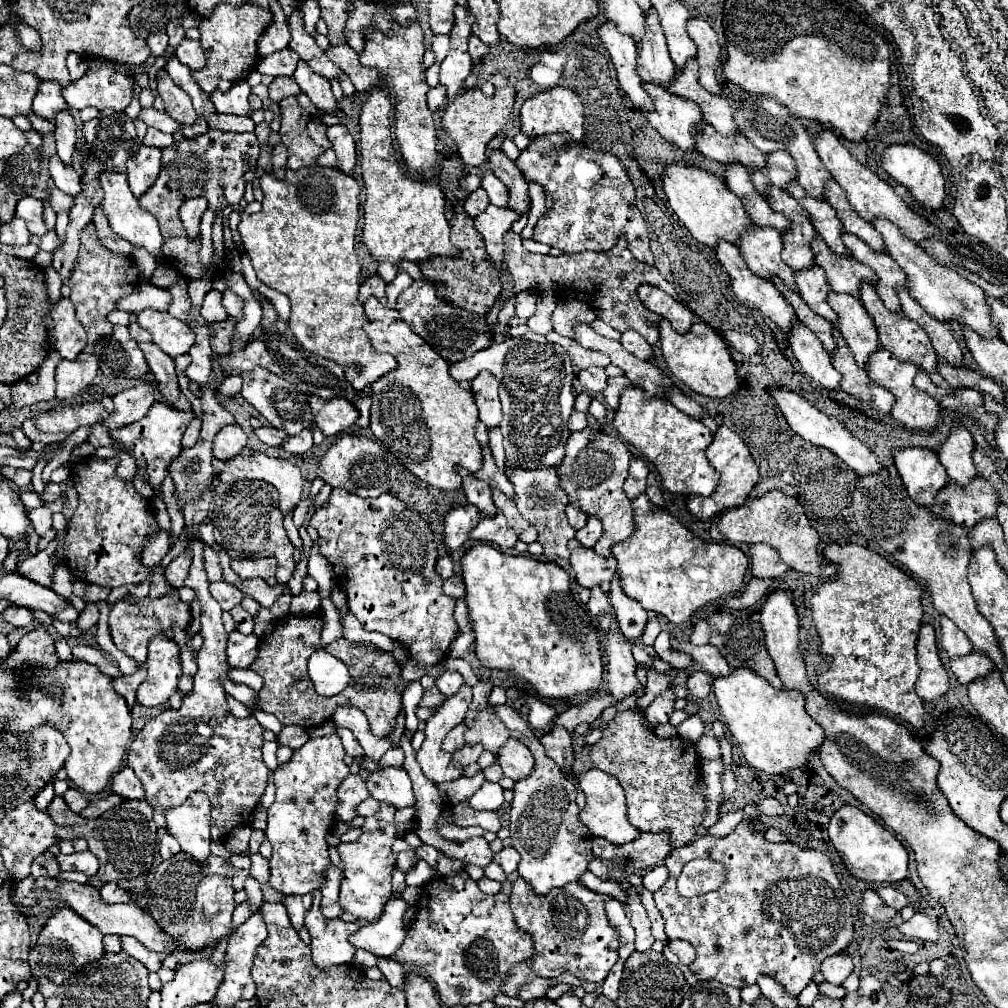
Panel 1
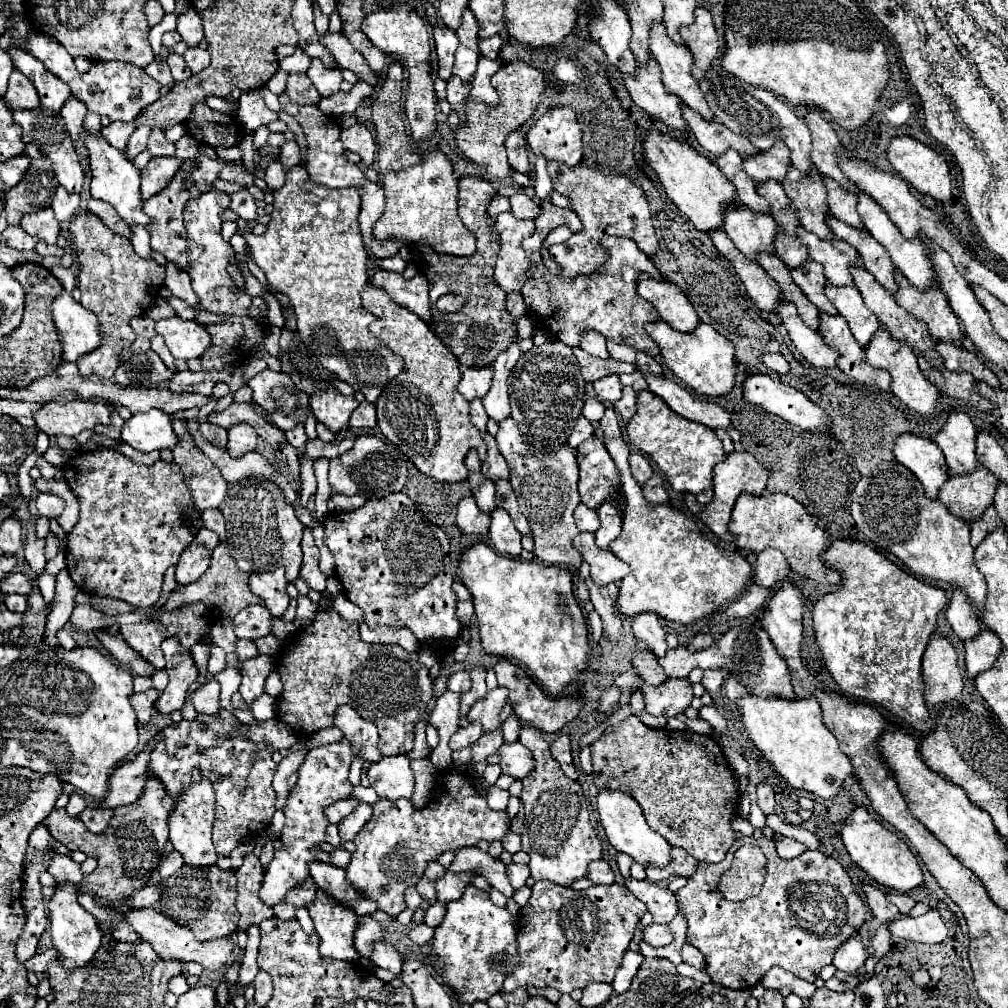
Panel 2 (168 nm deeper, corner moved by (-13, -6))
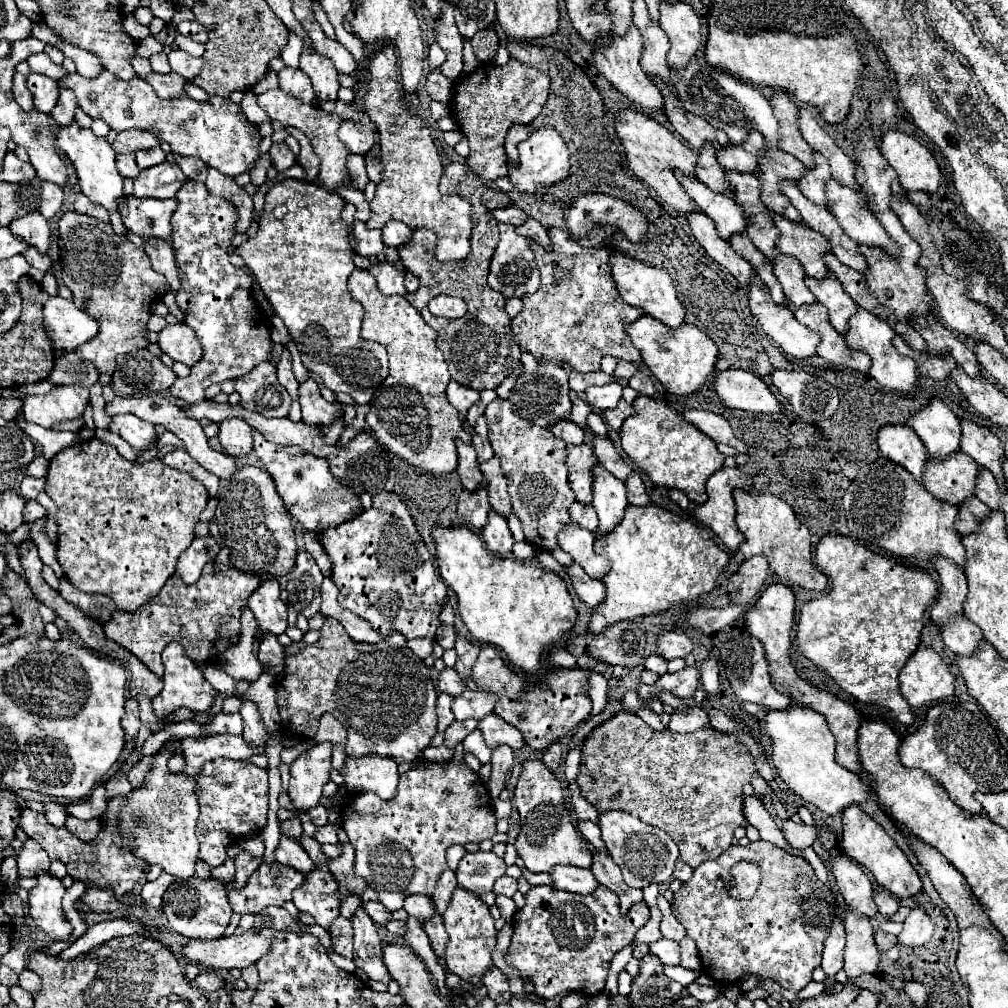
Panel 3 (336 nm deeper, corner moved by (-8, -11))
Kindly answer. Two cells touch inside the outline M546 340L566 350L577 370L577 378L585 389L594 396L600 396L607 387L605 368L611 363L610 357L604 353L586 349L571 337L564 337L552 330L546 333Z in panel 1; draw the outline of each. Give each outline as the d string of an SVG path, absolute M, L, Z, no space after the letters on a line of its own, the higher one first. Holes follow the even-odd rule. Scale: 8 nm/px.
M554 330L546 333L545 337L549 343L555 343L566 350L566 353L571 357L577 371L593 366L606 368L609 363L611 363L608 355L586 349L578 344L574 338L564 337Z
M588 367L577 371L577 378L580 380L580 384L585 389L591 392L594 396L600 396L607 387L607 379L605 368L603 367Z

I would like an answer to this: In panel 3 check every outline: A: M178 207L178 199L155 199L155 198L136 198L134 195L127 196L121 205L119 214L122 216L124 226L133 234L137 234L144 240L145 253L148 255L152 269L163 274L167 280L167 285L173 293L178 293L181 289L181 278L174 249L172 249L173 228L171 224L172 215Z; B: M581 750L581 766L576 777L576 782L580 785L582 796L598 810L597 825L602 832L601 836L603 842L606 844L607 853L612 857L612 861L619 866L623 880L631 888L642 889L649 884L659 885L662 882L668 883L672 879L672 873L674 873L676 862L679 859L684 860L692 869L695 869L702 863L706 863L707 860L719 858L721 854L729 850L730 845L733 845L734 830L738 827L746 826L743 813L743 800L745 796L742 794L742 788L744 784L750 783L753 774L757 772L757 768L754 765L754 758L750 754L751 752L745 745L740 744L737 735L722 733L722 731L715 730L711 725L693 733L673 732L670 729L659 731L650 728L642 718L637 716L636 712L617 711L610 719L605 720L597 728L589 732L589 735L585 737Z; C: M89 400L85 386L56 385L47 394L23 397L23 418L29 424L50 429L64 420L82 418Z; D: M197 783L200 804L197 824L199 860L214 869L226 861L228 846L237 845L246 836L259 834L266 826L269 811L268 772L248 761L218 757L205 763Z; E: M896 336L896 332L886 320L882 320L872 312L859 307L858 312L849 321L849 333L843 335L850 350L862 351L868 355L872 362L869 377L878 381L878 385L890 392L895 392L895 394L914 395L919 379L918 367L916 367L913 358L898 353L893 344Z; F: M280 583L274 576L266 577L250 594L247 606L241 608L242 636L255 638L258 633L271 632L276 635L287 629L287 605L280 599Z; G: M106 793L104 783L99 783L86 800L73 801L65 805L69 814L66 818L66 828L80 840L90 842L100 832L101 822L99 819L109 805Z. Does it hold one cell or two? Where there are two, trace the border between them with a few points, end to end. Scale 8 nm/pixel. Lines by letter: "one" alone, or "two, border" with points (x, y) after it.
A: two, border (144, 241), (150, 236), (155, 236), (170, 244)
B: two, border (599, 812), (622, 809), (661, 829), (677, 846), (679, 858)
C: one
D: one
E: one
F: two, border (247, 605), (255, 618), (258, 632)
G: two, border (69, 816), (73, 815), (80, 819), (98, 819)

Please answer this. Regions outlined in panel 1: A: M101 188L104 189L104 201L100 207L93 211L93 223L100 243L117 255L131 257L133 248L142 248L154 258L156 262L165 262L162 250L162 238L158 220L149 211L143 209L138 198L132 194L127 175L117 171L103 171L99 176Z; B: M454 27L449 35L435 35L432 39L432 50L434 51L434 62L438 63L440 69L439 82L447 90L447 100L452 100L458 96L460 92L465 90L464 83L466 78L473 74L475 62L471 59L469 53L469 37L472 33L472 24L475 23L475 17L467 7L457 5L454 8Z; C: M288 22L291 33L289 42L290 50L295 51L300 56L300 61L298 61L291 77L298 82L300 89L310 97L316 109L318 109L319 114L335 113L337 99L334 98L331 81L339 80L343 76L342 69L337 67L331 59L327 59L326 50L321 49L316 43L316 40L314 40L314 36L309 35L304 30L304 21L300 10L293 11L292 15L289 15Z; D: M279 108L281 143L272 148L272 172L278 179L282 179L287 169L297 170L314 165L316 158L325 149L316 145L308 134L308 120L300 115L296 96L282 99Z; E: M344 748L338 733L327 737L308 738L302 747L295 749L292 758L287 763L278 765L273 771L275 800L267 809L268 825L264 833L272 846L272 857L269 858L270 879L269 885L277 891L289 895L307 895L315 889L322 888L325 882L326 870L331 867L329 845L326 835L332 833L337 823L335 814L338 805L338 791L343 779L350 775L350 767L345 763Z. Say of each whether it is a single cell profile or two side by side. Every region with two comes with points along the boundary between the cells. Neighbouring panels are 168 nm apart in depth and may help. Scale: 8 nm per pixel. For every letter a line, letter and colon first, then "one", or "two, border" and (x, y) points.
A: two, border (101, 206), (100, 208), (107, 218), (111, 229), (122, 238), (125, 238), (133, 247)
B: two, border (449, 36), (449, 50), (440, 62), (440, 65)
C: two, border (300, 60), (303, 60), (313, 72), (316, 72), (330, 82)
D: two, border (281, 141), (286, 149), (286, 165), (289, 168)
E: one

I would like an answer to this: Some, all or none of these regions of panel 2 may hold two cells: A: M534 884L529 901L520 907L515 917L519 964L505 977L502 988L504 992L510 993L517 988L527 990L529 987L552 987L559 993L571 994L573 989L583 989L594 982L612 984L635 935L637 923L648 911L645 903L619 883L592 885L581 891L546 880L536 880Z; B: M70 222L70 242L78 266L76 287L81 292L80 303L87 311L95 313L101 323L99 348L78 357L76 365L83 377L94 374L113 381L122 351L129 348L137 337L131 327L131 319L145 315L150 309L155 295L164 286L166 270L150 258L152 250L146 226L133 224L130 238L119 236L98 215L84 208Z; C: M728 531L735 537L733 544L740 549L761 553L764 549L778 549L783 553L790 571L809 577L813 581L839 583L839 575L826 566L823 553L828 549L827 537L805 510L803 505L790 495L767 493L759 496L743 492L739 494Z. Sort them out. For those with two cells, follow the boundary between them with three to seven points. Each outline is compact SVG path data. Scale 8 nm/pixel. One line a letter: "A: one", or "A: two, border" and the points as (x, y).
A: one
B: two, border (130, 238), (129, 242), (132, 248), (140, 256), (149, 258)
C: one

